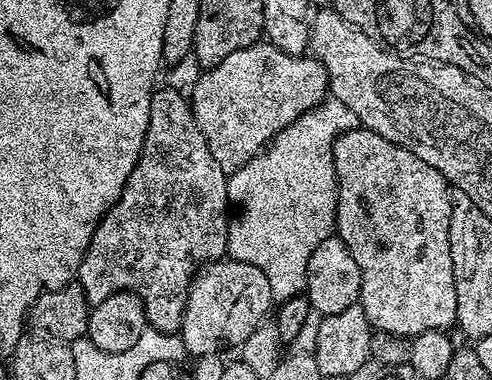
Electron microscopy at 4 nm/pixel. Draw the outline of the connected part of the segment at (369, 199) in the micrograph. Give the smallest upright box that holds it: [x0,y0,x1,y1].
[332,126,458,338]

